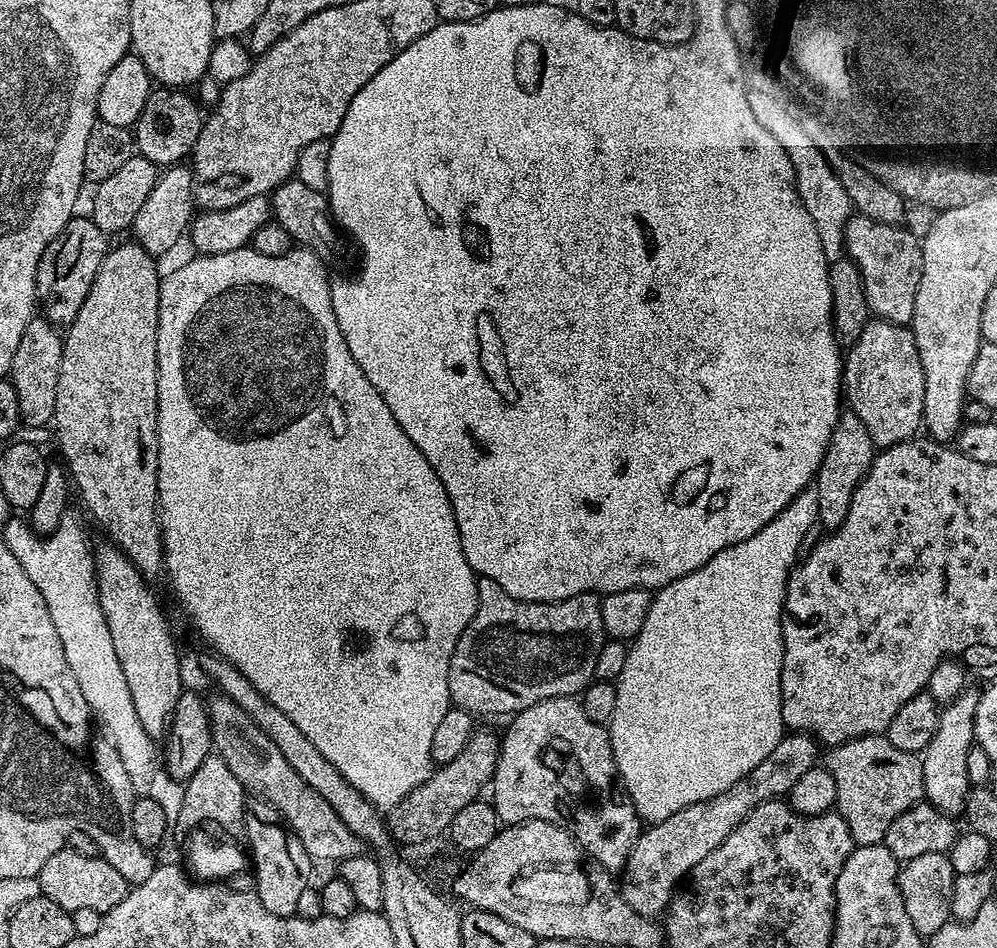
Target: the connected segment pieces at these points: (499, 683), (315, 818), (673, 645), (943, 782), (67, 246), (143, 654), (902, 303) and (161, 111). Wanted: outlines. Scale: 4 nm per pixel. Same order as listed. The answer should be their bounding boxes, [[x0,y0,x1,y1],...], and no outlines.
[[450,576,606,714],[208,696,364,862],[606,486,820,825],[922,690,979,818],[36,215,110,326],[96,543,186,738],[844,215,922,325],[133,86,204,168]]

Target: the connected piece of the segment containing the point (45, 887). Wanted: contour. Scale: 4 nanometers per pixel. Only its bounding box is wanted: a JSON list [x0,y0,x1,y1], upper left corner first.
[39,847,129,913]

